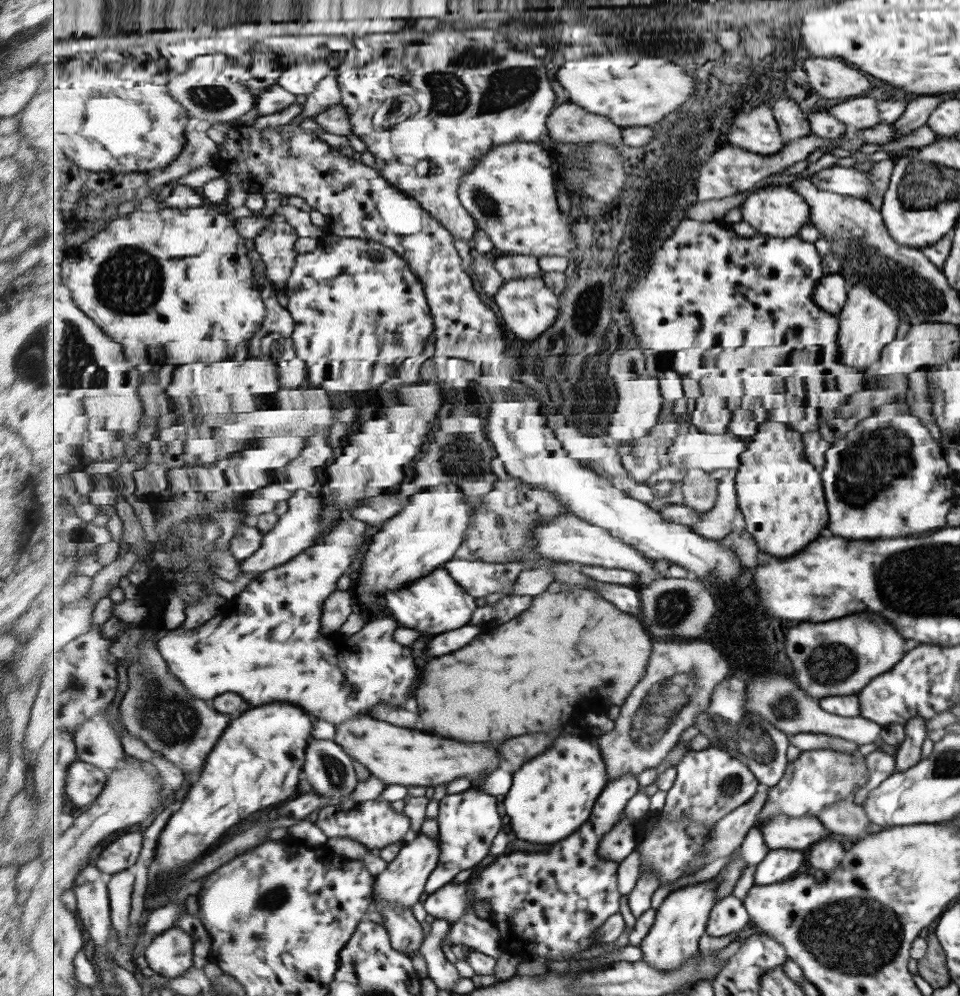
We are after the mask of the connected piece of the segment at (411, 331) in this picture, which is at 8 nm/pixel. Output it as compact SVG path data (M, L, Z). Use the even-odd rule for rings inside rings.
M336 237L334 246L325 246L319 244L318 248L314 252L308 254L301 254L296 259L296 266L294 267L293 275L287 282L284 289L288 296L287 309L293 314L295 318L295 330L294 330L294 345L296 354L300 359L307 362L307 367L310 370L310 387L315 389L325 389L329 392L365 392L366 390L374 390L377 392L378 389L391 378L399 377L399 369L405 360L419 356L423 354L425 348L427 348L427 341L430 340L431 335L435 332L434 317L430 308L430 303L426 298L426 290L423 288L420 279L411 272L409 264L391 248L385 248L383 244L379 244L377 240L365 240L363 238L348 238L348 237ZM377 250L379 252L379 258L381 262L373 260L371 252Z

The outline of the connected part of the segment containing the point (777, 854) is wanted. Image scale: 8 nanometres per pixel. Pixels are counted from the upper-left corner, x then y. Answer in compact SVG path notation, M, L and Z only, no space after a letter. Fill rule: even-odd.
M770 850L770 854L754 872L754 884L765 886L775 884L797 874L805 864L805 854L797 850Z

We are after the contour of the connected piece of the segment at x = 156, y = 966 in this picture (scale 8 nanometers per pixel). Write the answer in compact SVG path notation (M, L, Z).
M171 928L157 936L147 948L145 958L148 966L167 978L183 976L194 961L195 938L183 928Z

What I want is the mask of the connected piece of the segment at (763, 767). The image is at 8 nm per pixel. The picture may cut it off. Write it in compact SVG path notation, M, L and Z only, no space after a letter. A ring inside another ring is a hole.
M723 679L713 693L709 708L695 716L693 726L702 735L704 744L727 751L727 754L747 764L758 780L773 788L785 777L789 766L788 751L792 746L790 736L776 730L774 724L761 716L748 714L745 704L747 704L747 690L733 690L729 681Z

